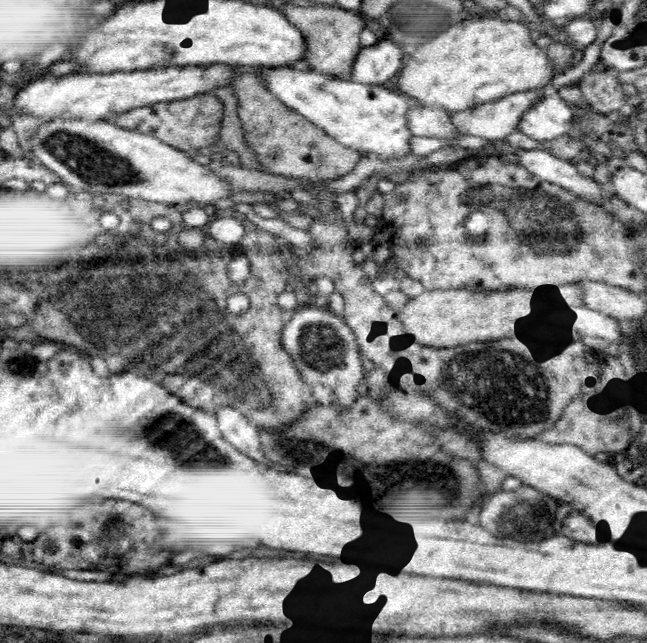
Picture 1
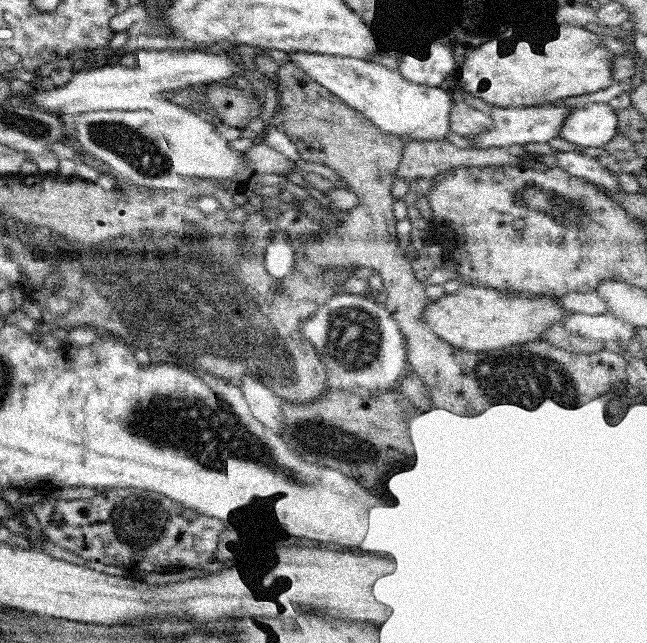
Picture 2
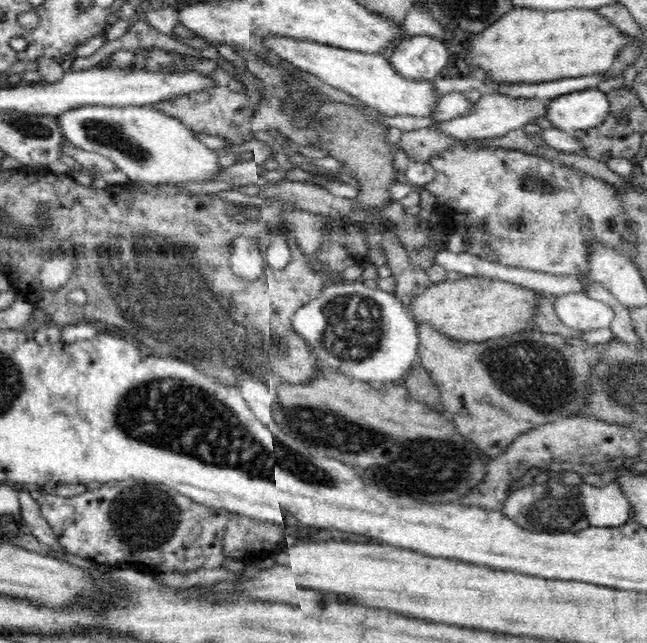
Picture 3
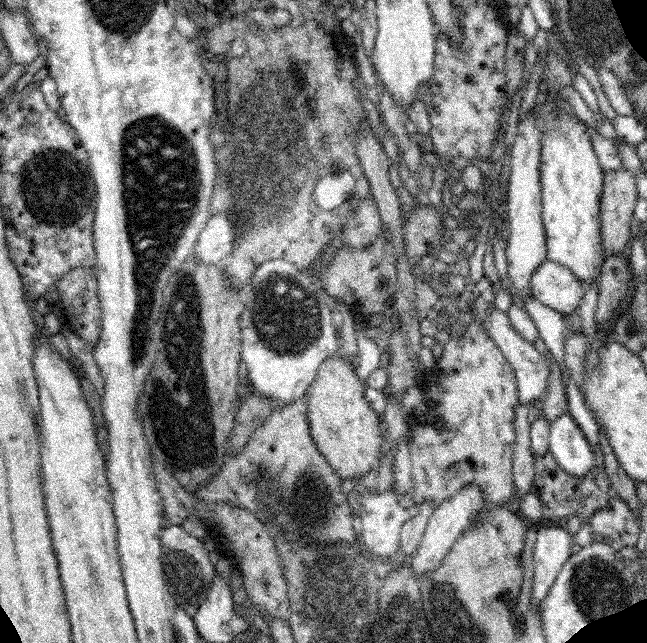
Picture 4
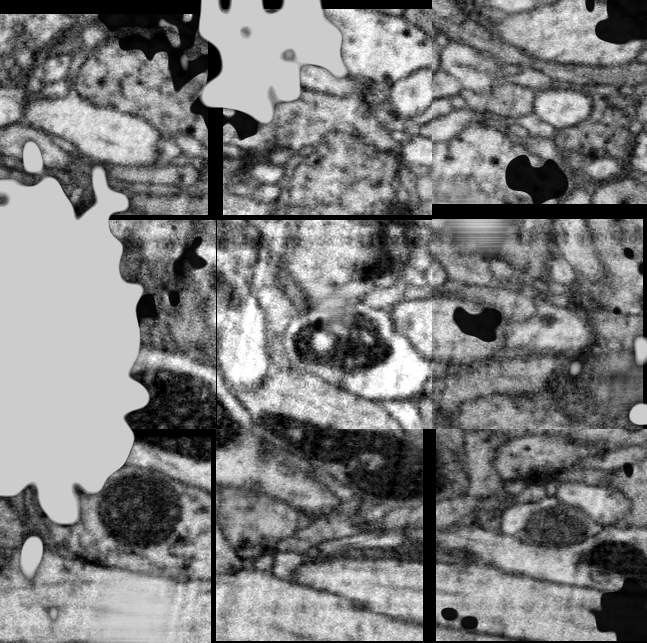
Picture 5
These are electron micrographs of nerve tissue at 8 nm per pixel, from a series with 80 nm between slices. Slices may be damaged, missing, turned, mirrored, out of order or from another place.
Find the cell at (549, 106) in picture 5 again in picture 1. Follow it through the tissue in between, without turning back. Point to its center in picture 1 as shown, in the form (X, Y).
(553, 117)

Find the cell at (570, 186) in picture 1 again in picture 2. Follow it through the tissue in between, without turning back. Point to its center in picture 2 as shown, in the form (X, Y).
(577, 163)

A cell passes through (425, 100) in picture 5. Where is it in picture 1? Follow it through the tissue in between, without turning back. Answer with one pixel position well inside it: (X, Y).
(379, 64)

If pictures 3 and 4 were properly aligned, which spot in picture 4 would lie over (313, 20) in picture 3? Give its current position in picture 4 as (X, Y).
(561, 175)

